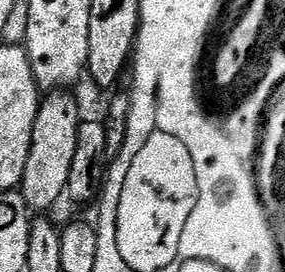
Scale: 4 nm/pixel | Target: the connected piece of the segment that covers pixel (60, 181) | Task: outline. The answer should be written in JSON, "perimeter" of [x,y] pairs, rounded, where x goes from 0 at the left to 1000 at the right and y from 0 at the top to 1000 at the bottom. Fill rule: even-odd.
{"perimeter":[[[172,338],[140,364],[109,559],[81,618],[67,706],[116,779],[172,779],[211,728],[232,724],[249,647],[249,588],[263,588],[263,529],[277,515],[277,471],[291,445],[284,404],[242,338]]]}

